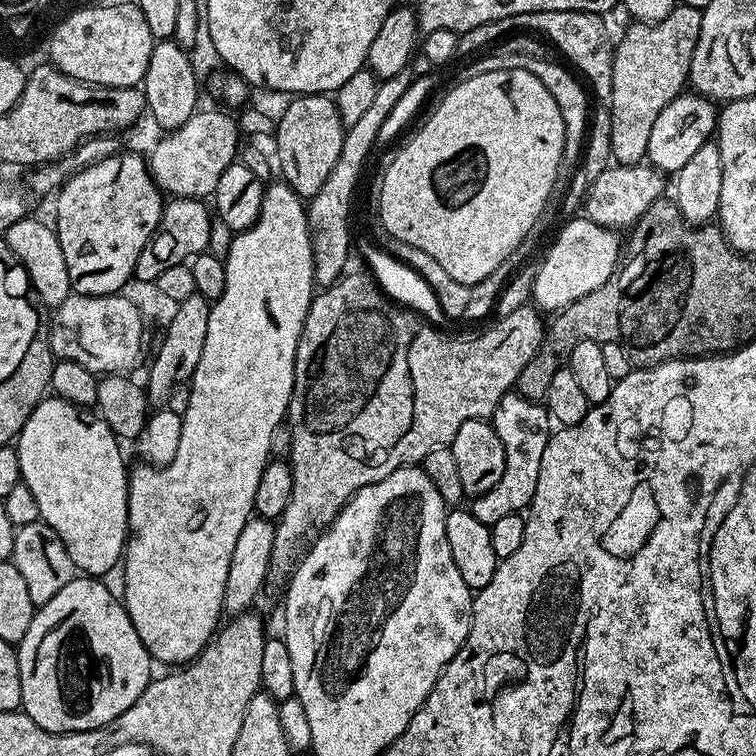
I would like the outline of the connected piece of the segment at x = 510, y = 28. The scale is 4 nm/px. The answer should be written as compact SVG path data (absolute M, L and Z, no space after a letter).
M527 12L526 14L514 14L510 18L493 20L486 26L478 26L469 32L459 33L460 41L456 51L461 57L468 58L492 46L487 46L487 44L494 43L499 36L508 36L511 32L520 32L523 28L529 28L532 32L541 32L565 56L563 59L587 81L590 85L591 95L597 101L608 102L612 98L612 53L614 44L611 39L608 41L608 28L604 25L604 20L605 17L598 12Z

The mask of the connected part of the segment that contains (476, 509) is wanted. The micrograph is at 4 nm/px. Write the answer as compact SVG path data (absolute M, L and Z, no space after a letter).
M519 391L507 392L498 402L490 423L501 439L505 451L505 469L502 478L489 490L471 501L470 510L483 524L492 525L498 518L506 518L510 514L520 512L531 501L534 490L538 486L538 470L542 466L542 450L546 450L546 442L550 435L550 417L543 403L527 400L519 396Z

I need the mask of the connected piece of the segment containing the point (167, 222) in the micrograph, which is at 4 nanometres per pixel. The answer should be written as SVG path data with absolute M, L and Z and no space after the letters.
M178 196L167 201L169 204L163 205L162 211L159 213L156 221L156 229L152 232L152 237L146 242L146 246L142 246L142 254L138 254L138 262L136 263L136 270L134 273L135 279L148 280L148 282L155 282L164 270L172 266L178 266L185 262L191 261L207 249L210 242L211 222L213 213L210 211L203 199L195 196Z

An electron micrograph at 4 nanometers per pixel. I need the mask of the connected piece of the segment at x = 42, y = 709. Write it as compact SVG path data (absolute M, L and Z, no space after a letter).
M83 574L77 575L75 580L66 582L66 586L62 586L62 590L58 590L58 594L54 594L54 598L50 598L50 602L39 605L33 611L30 626L24 637L18 641L16 657L22 678L22 711L25 716L30 717L35 724L46 731L73 733L101 730L111 720L118 718L118 714L130 710L130 706L134 706L134 702L138 702L138 698L144 693L146 686L154 679L152 655L146 650L146 646L142 646L142 638L138 638L138 630L134 630L134 622L130 622L130 614L125 610L121 597L117 593L115 596L104 583L103 579Z

